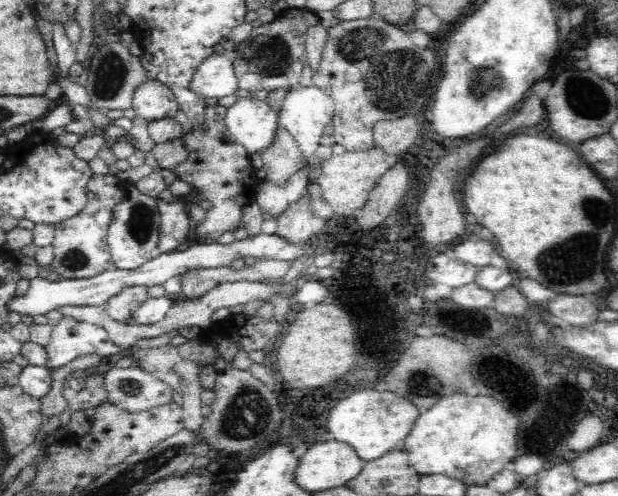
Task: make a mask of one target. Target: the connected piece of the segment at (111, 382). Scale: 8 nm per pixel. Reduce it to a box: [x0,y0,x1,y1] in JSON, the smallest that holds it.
[105,367,172,412]

